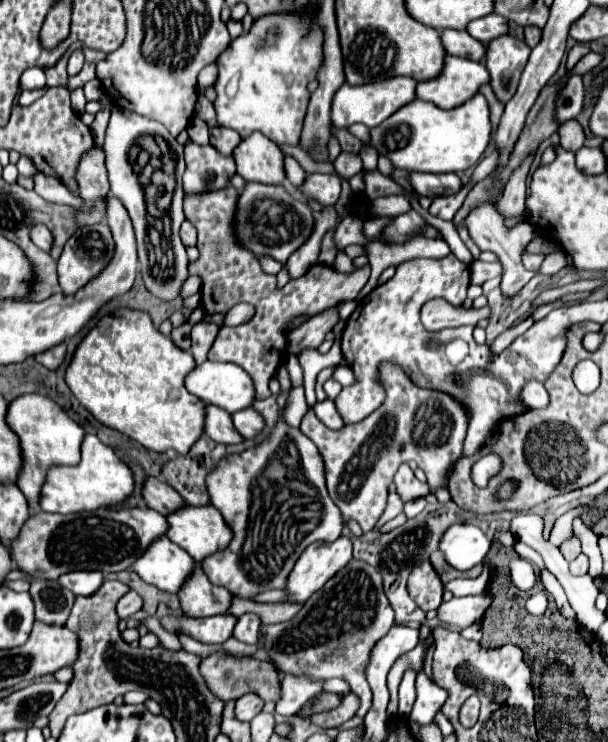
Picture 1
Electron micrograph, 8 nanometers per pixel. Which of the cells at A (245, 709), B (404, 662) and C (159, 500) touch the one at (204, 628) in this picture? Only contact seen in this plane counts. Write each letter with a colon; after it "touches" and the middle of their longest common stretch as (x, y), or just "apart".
A: apart
B: apart
C: apart

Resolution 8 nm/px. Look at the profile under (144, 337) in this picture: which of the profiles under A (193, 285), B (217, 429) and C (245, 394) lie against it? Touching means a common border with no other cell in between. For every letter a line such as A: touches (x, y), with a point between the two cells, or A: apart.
A: apart
B: touches (204, 419)
C: touches (190, 391)

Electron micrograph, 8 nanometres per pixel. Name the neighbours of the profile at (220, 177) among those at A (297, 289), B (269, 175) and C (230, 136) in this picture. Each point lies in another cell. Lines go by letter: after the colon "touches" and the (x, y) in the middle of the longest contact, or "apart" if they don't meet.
A: touches (205, 191)
B: touches (235, 163)
C: touches (219, 151)

